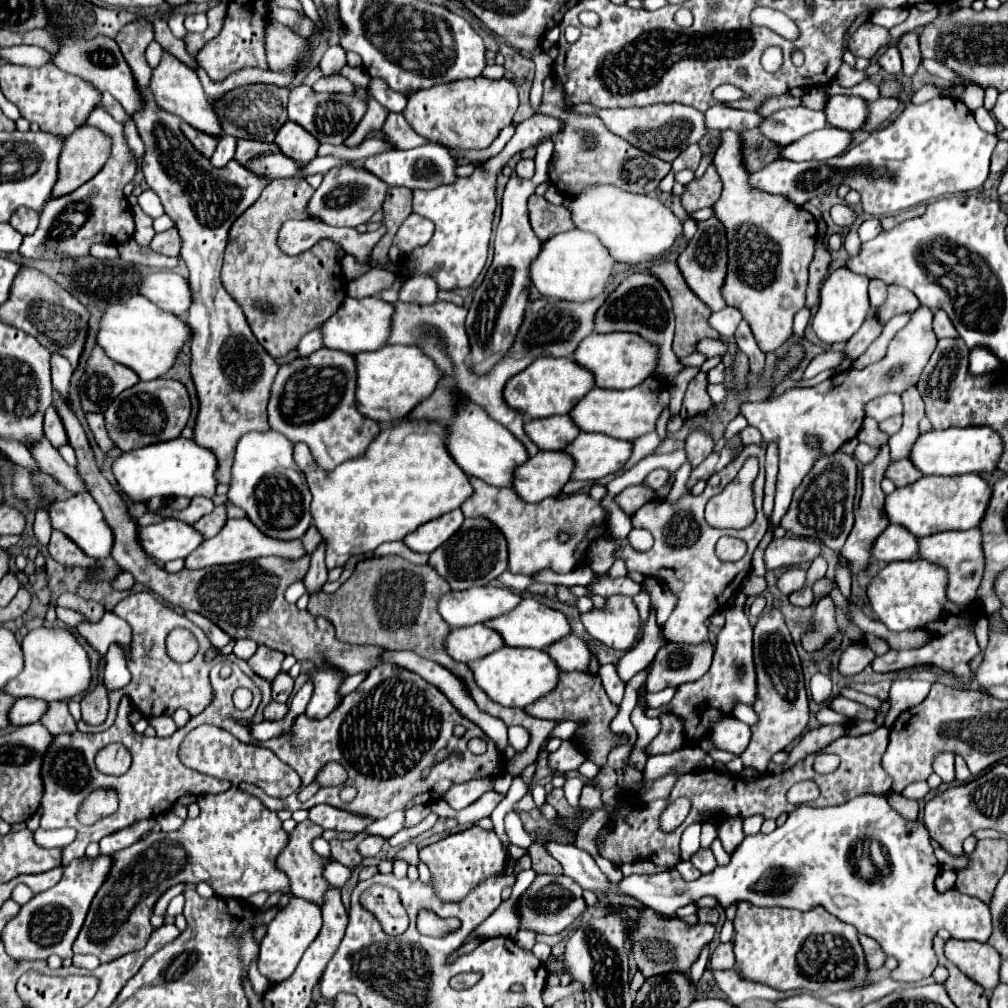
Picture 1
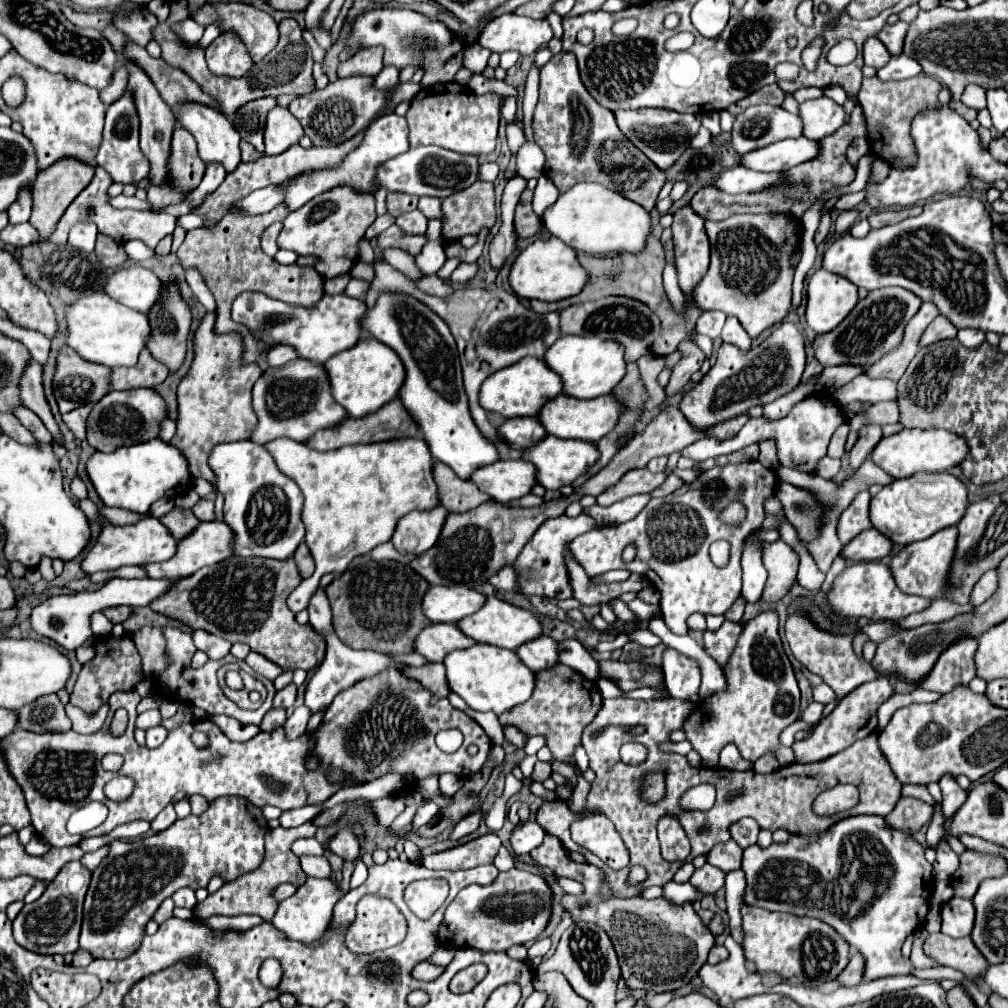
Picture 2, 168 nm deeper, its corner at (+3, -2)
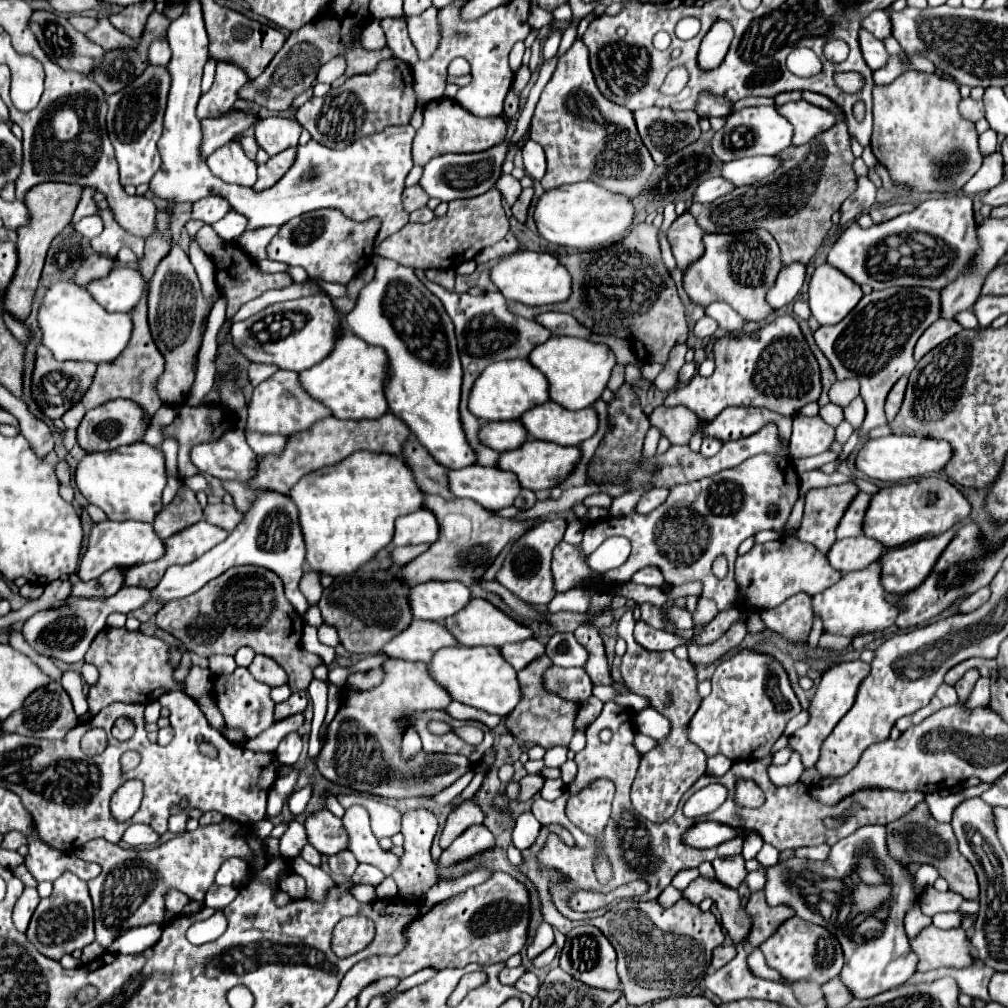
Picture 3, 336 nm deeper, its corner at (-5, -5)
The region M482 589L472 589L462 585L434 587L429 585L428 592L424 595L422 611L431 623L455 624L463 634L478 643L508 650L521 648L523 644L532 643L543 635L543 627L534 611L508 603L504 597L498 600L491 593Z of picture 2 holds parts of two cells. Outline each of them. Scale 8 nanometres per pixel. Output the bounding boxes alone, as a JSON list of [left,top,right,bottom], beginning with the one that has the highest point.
[[422,585,488,625],[457,593,543,651]]

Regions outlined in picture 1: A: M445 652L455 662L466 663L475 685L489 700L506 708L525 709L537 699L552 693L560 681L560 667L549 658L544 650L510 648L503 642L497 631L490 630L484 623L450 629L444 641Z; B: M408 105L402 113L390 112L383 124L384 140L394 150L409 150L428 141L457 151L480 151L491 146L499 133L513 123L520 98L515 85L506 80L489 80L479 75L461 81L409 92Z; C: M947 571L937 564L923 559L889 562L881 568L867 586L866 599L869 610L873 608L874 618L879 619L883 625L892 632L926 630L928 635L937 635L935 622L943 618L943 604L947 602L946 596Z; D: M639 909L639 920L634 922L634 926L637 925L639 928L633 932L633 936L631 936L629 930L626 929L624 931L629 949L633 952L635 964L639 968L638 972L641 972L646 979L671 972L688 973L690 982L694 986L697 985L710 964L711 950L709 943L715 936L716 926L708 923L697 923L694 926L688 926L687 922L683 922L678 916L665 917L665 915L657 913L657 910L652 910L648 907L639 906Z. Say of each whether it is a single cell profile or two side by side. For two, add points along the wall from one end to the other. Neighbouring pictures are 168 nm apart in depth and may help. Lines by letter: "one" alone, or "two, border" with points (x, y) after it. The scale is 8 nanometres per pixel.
A: two, border (506, 645), (486, 654), (466, 663)
B: two, border (402, 112), (402, 116), (408, 124), (427, 141)
C: one
D: two, border (708, 944), (702, 948), (698, 957), (691, 964), (688, 969), (689, 973)

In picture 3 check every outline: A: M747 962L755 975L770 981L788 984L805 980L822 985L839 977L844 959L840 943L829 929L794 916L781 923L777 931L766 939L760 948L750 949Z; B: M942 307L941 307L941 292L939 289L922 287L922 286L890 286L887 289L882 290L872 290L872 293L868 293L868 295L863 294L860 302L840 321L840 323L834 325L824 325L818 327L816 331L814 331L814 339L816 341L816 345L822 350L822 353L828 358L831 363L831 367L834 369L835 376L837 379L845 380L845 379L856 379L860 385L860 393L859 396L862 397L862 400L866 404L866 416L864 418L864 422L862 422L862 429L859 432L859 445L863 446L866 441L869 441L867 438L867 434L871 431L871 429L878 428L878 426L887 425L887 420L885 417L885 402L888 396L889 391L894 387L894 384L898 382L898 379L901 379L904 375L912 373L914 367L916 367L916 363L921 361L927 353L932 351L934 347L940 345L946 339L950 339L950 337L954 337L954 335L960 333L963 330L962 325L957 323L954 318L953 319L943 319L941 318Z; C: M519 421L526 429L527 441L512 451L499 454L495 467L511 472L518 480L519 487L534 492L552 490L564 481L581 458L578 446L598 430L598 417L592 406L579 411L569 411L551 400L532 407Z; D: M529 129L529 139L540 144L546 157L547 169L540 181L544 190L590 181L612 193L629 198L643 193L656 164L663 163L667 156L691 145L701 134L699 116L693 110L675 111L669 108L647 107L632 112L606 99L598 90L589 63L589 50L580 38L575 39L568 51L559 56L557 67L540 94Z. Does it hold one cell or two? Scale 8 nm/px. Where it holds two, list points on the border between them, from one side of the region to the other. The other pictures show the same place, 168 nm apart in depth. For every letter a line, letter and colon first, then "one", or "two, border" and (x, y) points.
A: two, border (759, 948), (764, 960), (789, 982)
B: two, border (940, 318), (915, 342), (912, 356), (916, 362)
C: two, border (528, 439), (533, 437), (540, 441), (555, 442), (558, 445), (577, 446)
D: two, border (633, 112), (641, 142), (656, 163)

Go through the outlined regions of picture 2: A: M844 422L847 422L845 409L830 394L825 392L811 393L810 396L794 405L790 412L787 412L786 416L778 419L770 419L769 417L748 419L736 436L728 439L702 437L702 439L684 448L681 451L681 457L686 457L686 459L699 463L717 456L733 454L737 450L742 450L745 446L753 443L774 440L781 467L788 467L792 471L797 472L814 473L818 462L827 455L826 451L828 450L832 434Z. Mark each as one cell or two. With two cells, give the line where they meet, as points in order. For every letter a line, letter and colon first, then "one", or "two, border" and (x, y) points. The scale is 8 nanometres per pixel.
A: one

